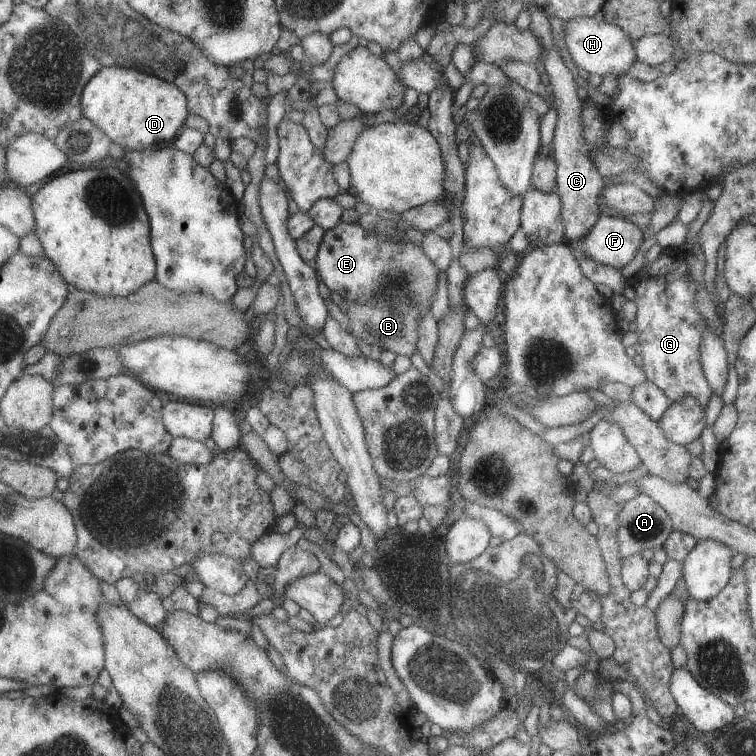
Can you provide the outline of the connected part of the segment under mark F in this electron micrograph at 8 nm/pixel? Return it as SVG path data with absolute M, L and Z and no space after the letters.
M599 215L583 240L572 243L597 264L621 269L637 254L645 236L625 217Z

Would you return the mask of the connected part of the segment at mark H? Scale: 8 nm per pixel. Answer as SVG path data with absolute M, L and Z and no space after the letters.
M578 17L563 21L566 48L573 60L573 66L581 68L588 74L598 74L601 77L613 74L619 76L627 73L636 60L633 41L624 30L608 22L597 21L594 17Z

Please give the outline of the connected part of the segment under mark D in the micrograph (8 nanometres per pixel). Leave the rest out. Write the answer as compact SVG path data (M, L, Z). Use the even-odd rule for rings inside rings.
M103 67L84 88L83 112L124 150L172 144L190 114L186 92L160 76L134 68Z

